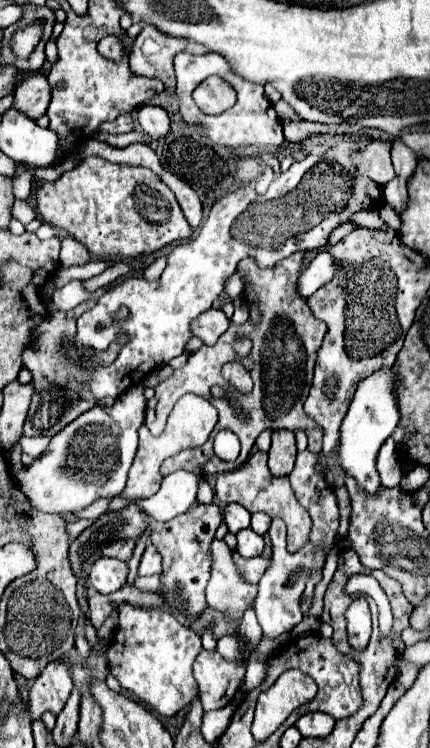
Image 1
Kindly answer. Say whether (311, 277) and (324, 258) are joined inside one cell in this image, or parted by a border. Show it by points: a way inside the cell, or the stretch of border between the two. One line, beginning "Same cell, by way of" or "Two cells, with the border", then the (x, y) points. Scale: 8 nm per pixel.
Same cell, by way of (317, 268)

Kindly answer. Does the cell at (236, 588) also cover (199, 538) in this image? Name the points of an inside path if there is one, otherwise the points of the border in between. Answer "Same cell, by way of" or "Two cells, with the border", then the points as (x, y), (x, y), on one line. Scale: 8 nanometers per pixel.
Two cells, with the border (207, 605), (205, 589), (208, 585), (208, 580), (210, 579), (211, 572), (211, 556), (209, 555), (209, 547), (212, 543), (212, 540), (215, 539)

